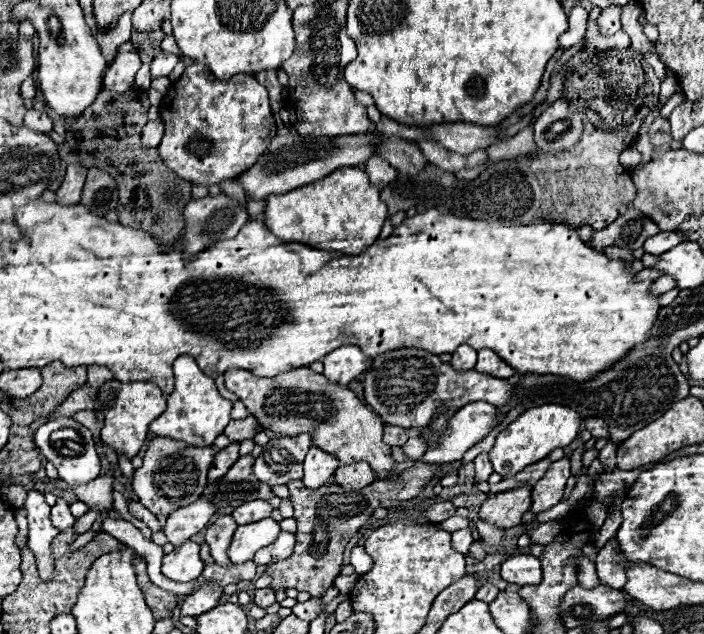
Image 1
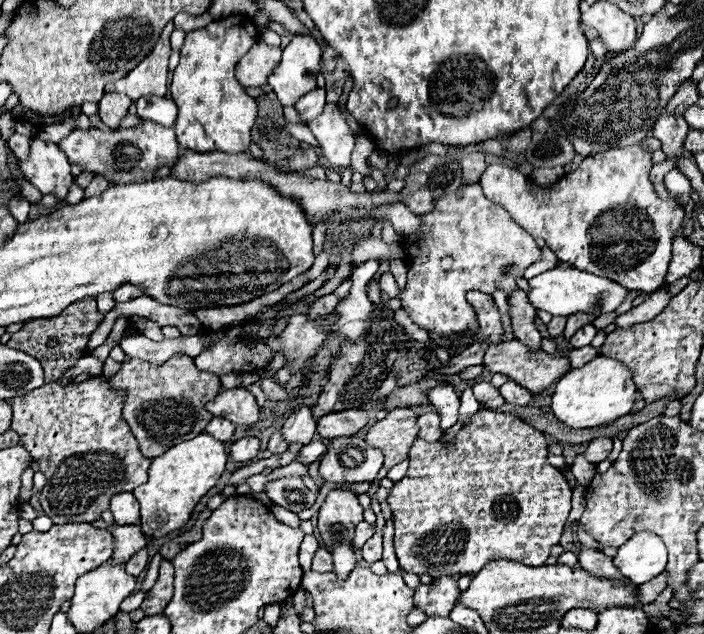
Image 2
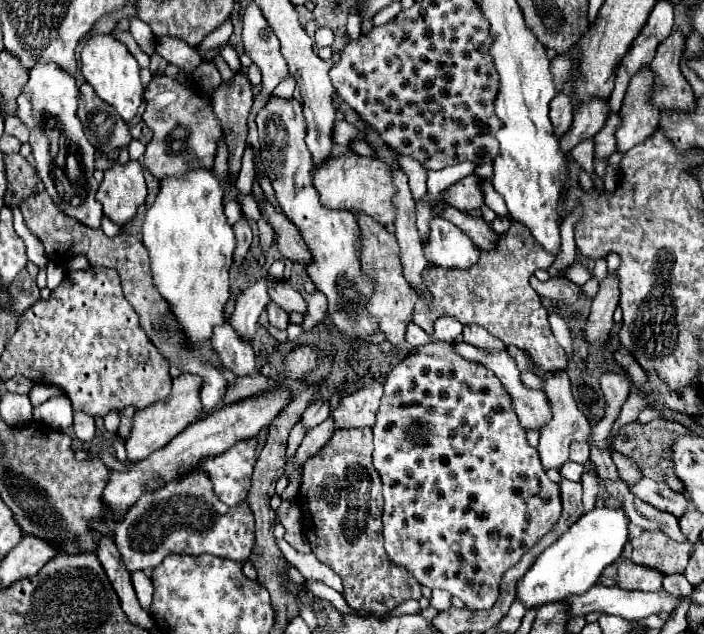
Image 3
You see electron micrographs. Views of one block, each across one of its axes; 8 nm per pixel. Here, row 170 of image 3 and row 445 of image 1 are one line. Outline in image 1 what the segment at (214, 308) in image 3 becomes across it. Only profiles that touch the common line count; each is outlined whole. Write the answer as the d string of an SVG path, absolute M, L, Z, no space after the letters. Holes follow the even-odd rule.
M184 354L174 362L174 376L176 376L176 386L174 392L168 396L168 408L150 424L150 430L156 436L180 440L186 442L188 446L198 446L198 448L212 446L214 440L224 432L224 428L230 422L232 402L218 394L214 380L208 378L198 368L192 356Z

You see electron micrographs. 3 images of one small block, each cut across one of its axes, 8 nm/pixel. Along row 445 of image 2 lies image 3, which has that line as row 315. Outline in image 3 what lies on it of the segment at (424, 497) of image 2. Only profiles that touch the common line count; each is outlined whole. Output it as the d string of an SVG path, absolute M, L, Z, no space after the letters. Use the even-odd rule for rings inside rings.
M512 222L506 236L500 236L498 252L482 252L474 268L446 270L428 266L422 278L426 280L434 300L430 308L418 300L412 322L416 322L426 334L432 334L432 326L440 316L454 316L462 324L480 324L506 346L526 350L532 356L538 374L564 370L568 366L568 354L556 342L548 324L548 312L542 306L540 296L528 284L528 278L536 270L548 270L550 266L550 254L538 248L538 242L530 236L530 232L526 232L526 228L522 228L522 224Z

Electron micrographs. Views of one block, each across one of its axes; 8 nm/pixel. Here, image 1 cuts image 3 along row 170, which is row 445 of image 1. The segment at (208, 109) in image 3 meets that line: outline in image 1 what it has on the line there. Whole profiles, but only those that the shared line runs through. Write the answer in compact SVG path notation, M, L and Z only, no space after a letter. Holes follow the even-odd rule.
M154 438L144 454L144 464L134 472L132 488L140 496L140 502L154 514L170 516L178 506L188 506L202 496L208 480L208 468L214 460L212 448L194 448L184 442L174 442L168 438Z

